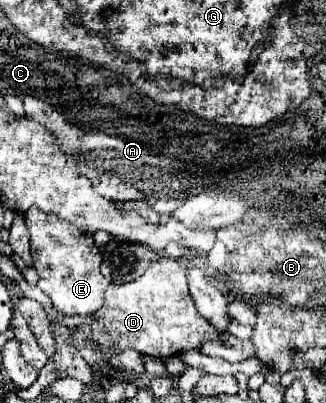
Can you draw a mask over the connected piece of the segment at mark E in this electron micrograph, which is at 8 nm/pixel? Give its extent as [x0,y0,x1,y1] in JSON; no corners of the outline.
[26,208,110,316]

